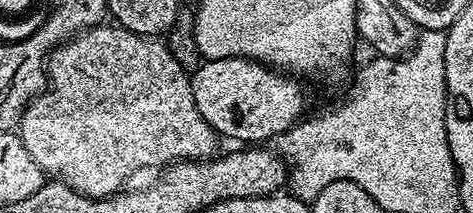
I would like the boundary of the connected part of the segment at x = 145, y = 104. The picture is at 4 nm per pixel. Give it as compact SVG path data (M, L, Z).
M101 23L53 49L51 57L48 58L46 72L48 84L44 92L34 98L28 108L24 110L18 126L18 135L26 147L26 151L30 151L30 159L34 159L34 163L38 163L38 167L44 170L49 178L63 181L64 184L69 185L84 197L111 197L121 192L125 188L124 180L134 176L139 169L148 169L151 165L167 167L178 161L208 159L215 154L212 152L217 152L218 135L210 127L210 123L206 123L206 119L202 119L202 115L198 113L198 107L194 103L192 94L191 76L178 63L178 59L174 59L174 55L170 55L167 44L163 40L146 37L142 33L131 33L128 29L122 29L115 23Z

